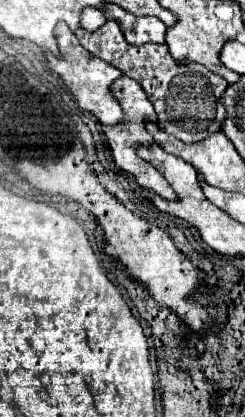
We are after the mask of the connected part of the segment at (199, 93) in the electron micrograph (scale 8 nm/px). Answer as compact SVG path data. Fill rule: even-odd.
M107 20L95 32L87 32L79 28L75 36L79 38L85 50L99 56L107 64L119 68L123 74L131 76L135 82L141 84L147 98L155 106L155 112L159 118L157 124L163 132L191 144L191 142L201 142L221 130L221 124L227 116L221 96L229 84L217 74L209 72L205 66L195 62L177 64L171 58L167 44L143 44L143 46L129 44L115 20Z

